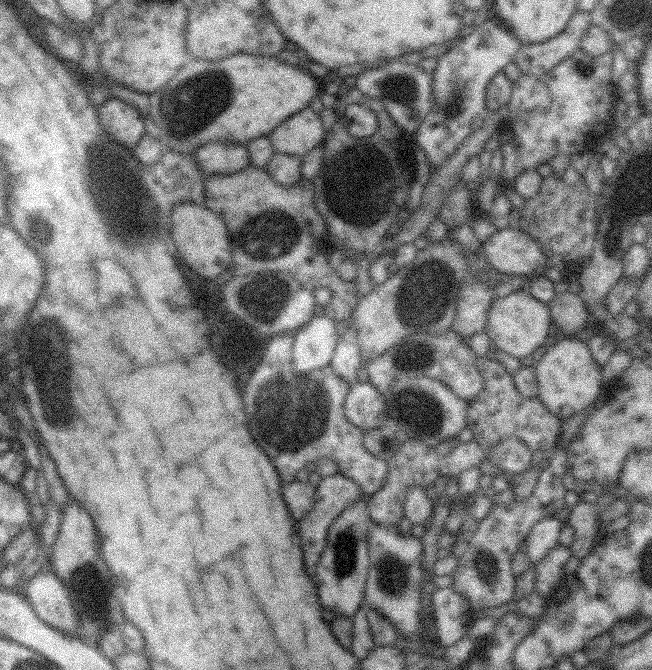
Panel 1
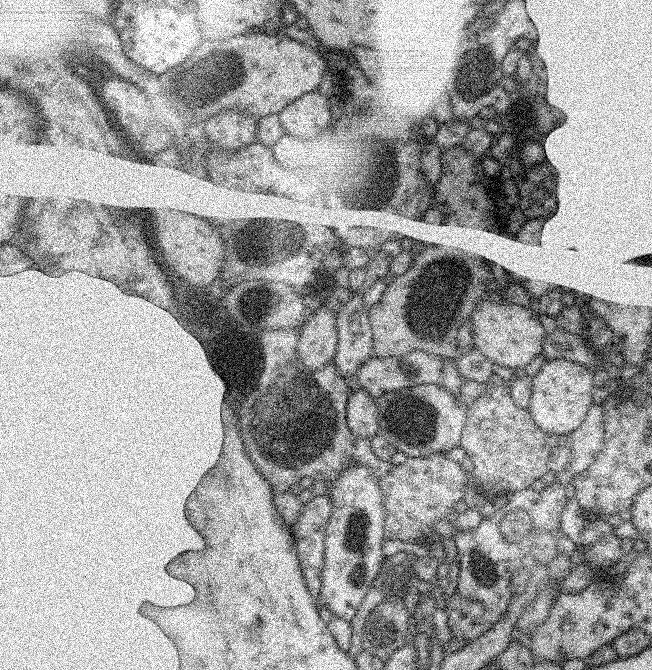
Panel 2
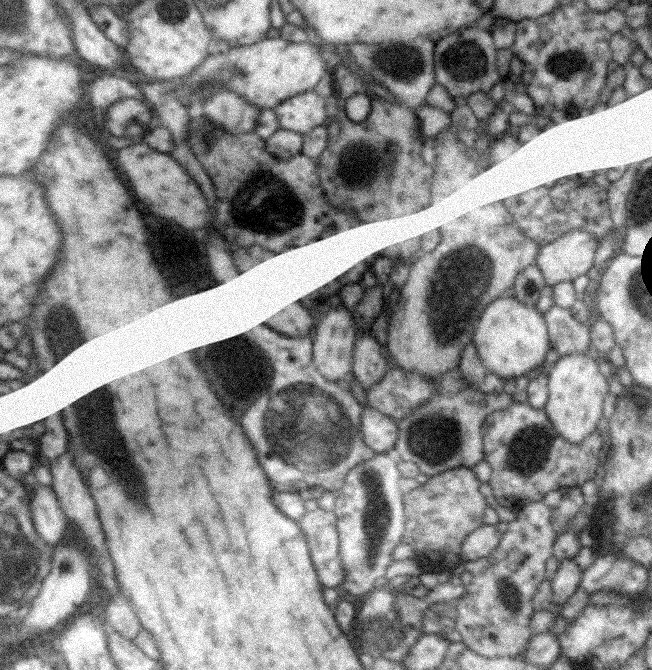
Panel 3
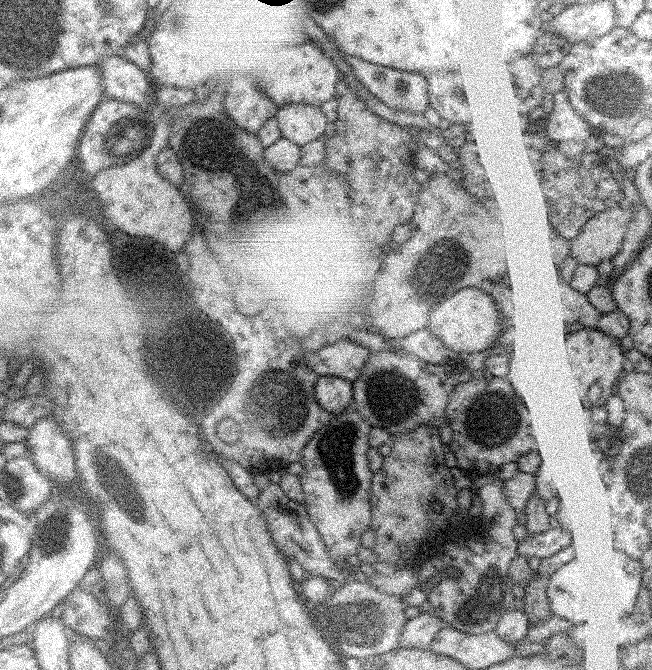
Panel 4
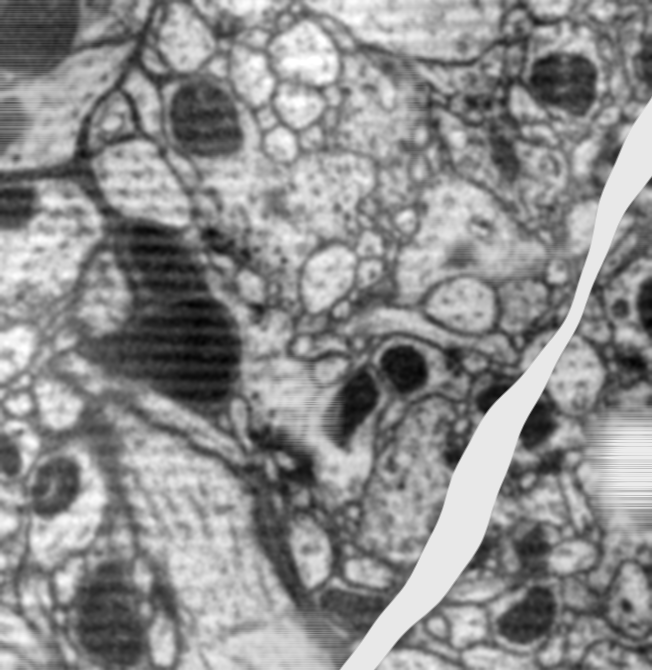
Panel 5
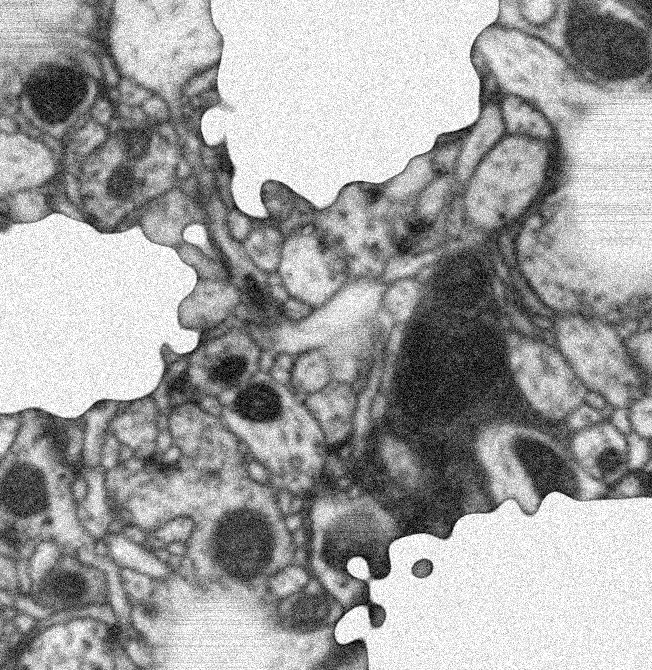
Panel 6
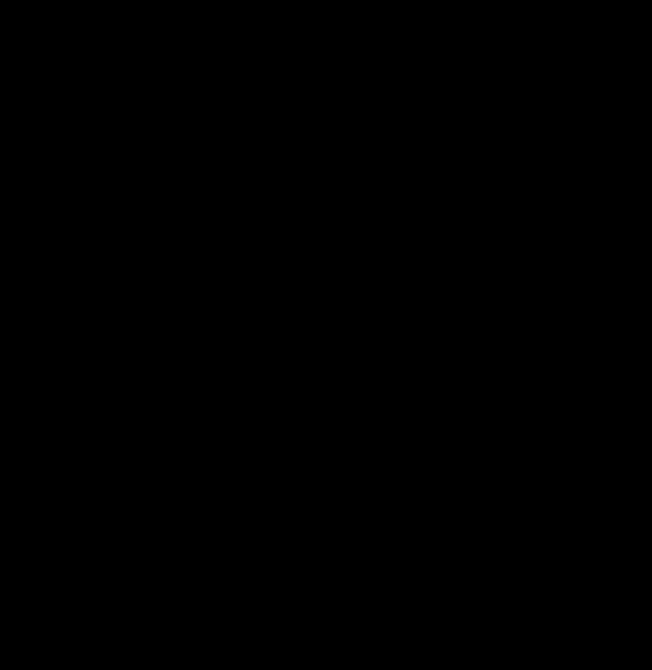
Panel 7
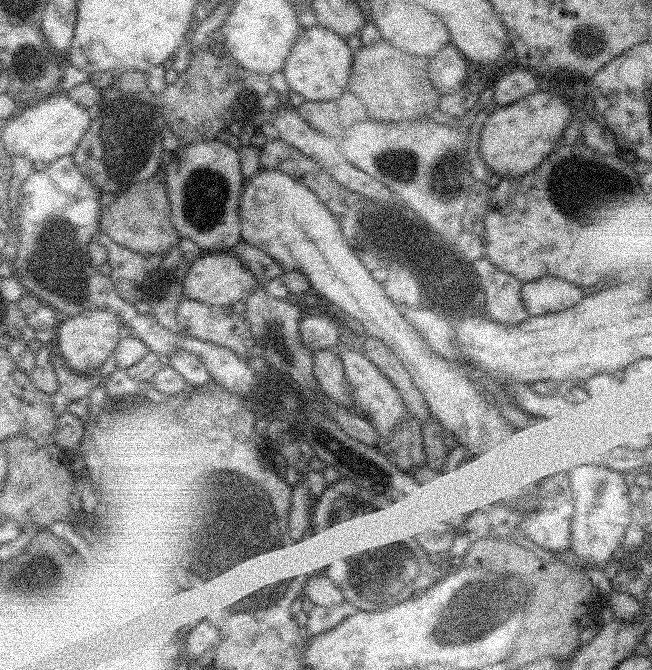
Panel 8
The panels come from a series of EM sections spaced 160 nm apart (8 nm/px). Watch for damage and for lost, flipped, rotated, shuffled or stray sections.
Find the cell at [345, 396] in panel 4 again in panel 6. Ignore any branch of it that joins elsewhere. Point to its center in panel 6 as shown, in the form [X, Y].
[311, 374]

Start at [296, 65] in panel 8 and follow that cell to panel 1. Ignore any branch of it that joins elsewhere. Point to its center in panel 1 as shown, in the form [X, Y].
[295, 136]

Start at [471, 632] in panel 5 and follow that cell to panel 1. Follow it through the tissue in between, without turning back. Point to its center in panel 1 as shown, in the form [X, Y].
[383, 665]

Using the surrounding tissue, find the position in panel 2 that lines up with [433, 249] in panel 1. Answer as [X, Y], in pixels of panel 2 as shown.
[432, 256]

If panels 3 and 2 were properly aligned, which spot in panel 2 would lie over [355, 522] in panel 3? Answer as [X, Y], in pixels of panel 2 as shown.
[343, 516]

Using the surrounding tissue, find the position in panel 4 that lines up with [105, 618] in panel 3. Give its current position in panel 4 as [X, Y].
[85, 600]

